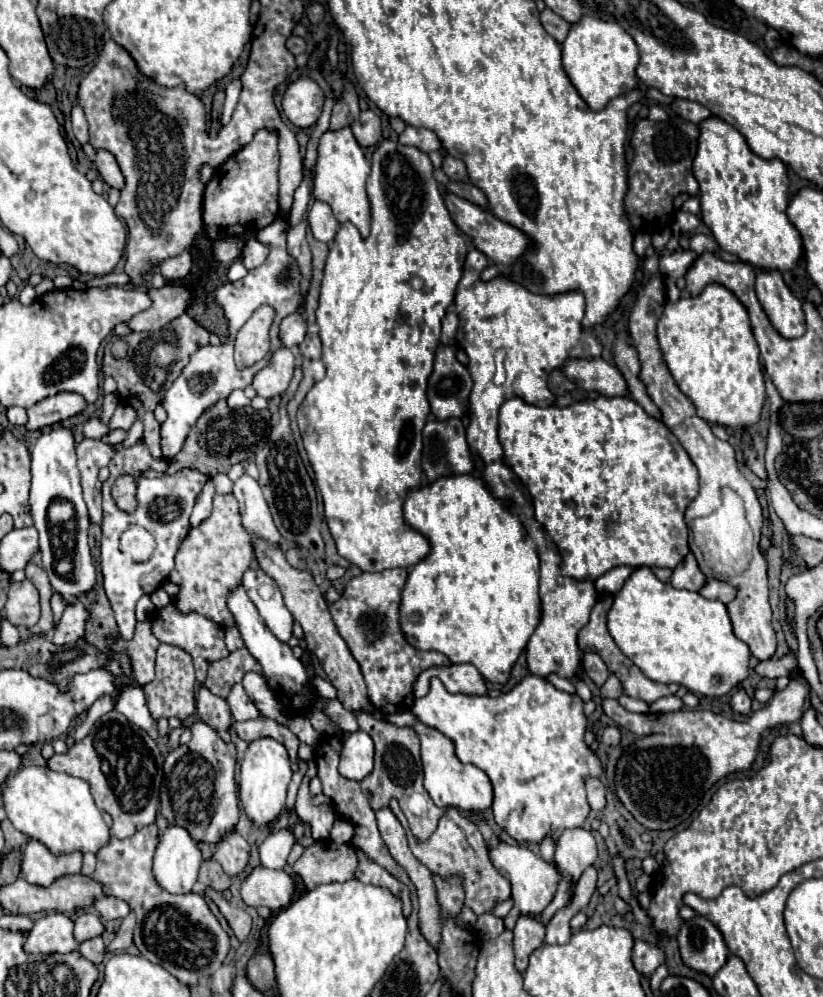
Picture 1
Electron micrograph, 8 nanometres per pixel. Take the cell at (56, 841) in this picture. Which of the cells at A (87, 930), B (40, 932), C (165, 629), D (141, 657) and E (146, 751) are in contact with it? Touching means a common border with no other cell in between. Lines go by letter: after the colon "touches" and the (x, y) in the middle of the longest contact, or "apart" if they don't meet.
A: apart
B: apart
C: apart
D: apart
E: touches (82, 779)

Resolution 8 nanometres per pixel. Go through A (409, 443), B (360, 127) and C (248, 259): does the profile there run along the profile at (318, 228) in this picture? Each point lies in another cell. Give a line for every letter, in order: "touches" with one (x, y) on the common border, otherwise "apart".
A: touches (336, 233)
B: apart
C: apart

